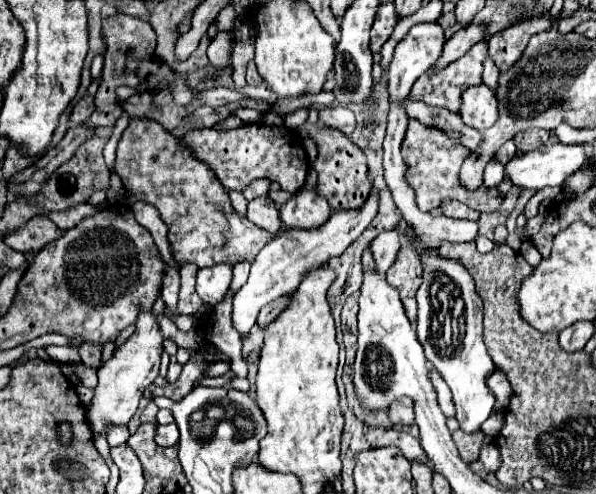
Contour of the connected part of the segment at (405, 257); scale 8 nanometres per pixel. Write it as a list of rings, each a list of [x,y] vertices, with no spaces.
[[[407,245],[401,247],[399,259],[387,271],[387,283],[391,283],[391,287],[395,287],[399,291],[401,303],[405,307],[405,313],[407,313],[407,317],[409,317],[409,321],[413,325],[417,323],[417,301],[415,301],[415,293],[417,293],[419,283],[421,283],[421,273],[423,271],[419,267],[419,257]]]

